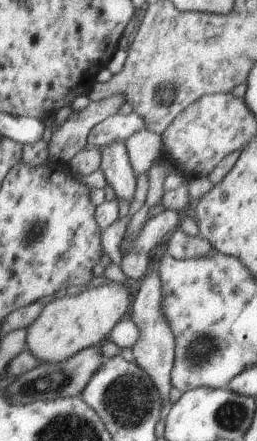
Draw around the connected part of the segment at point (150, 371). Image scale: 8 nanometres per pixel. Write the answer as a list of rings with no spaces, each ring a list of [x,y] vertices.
[[[158,265],[140,283],[136,299],[132,302],[132,321],[140,331],[138,341],[132,347],[134,361],[152,379],[164,406],[170,401],[170,391],[173,387],[171,371],[175,358],[175,339],[174,334],[170,331],[170,325],[162,313],[162,283],[160,283]]]

